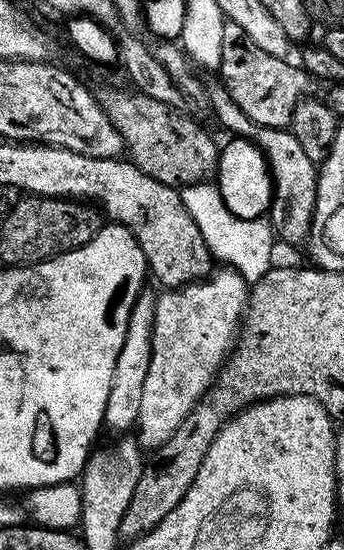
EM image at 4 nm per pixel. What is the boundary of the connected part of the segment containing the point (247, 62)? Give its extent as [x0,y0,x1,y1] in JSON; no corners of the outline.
[219,21,303,127]

